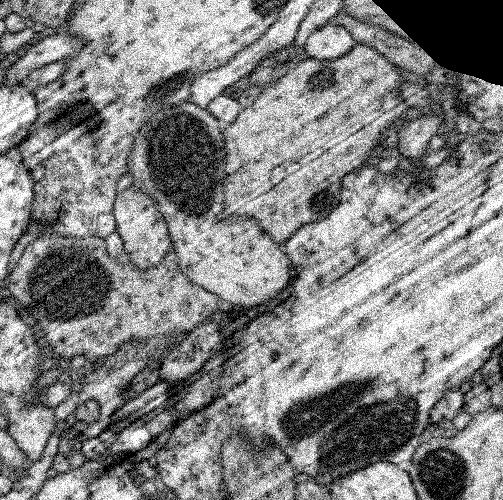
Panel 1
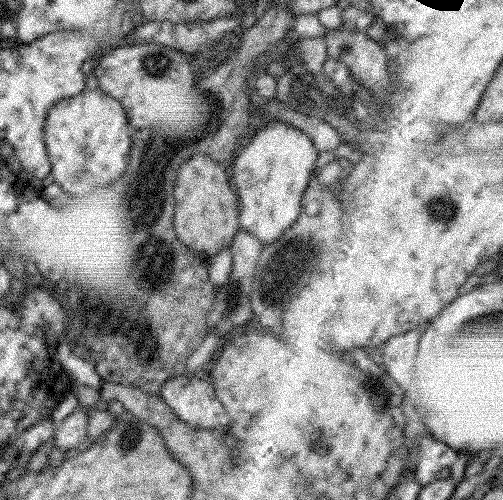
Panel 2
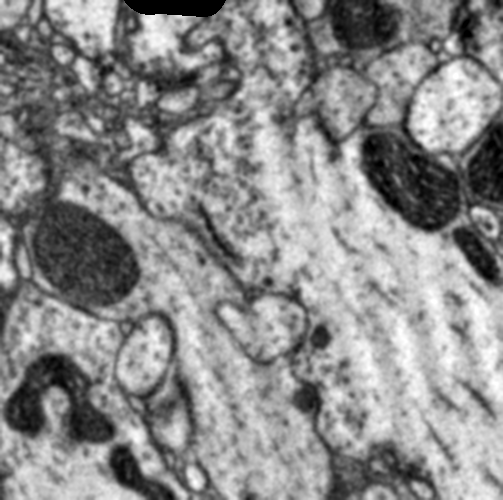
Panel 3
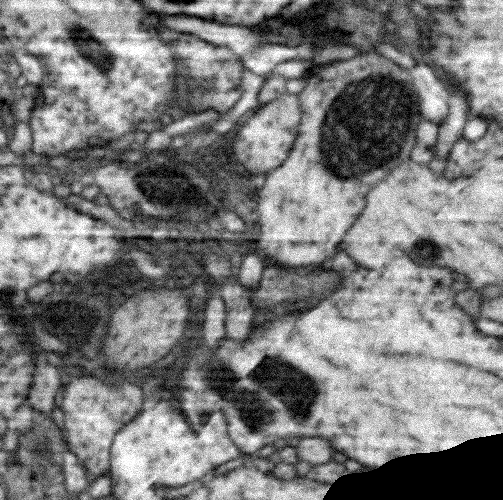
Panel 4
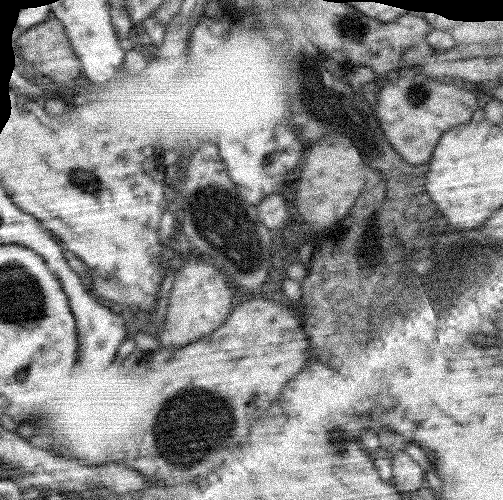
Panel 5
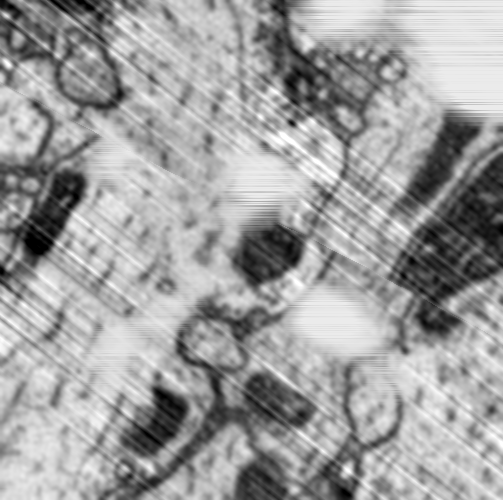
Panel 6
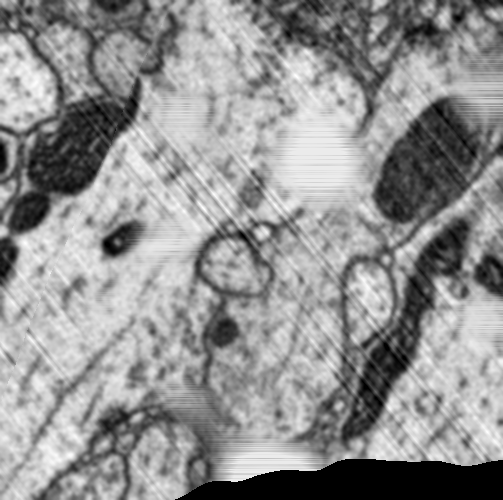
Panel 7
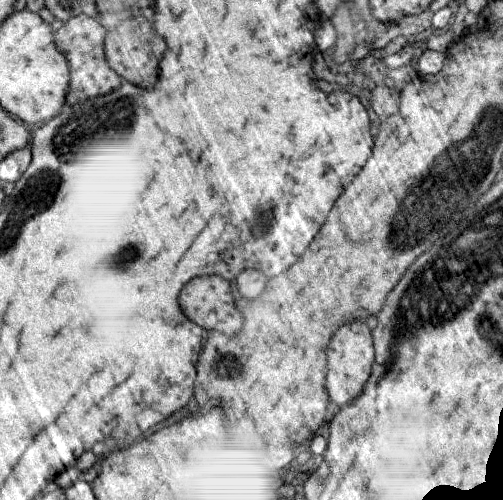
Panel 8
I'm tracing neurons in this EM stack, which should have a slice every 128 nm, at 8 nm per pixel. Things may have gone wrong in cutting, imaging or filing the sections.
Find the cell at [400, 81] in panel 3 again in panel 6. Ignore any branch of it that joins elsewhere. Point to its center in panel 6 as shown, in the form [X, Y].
[33, 81]

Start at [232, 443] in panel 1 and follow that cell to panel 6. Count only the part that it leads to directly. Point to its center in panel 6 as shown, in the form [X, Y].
[84, 76]

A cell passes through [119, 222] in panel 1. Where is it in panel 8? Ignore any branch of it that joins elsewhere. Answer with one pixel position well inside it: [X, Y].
[350, 357]

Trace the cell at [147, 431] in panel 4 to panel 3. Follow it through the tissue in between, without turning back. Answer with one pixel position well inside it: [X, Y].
[454, 105]

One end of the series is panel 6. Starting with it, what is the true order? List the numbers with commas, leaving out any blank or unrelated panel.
6, 8, 7, 3, 1, 4, 5, 2

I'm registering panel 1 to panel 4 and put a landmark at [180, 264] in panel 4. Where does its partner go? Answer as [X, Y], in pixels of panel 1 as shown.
[210, 385]

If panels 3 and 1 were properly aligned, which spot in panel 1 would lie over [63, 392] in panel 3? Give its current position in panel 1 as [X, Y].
[75, 155]

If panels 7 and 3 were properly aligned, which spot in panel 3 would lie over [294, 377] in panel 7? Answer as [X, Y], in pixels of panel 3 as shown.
[229, 449]

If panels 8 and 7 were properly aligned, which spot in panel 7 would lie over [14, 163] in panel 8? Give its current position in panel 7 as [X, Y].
[2, 179]

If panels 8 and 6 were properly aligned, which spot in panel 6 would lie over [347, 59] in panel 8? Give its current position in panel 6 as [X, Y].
[310, 72]

